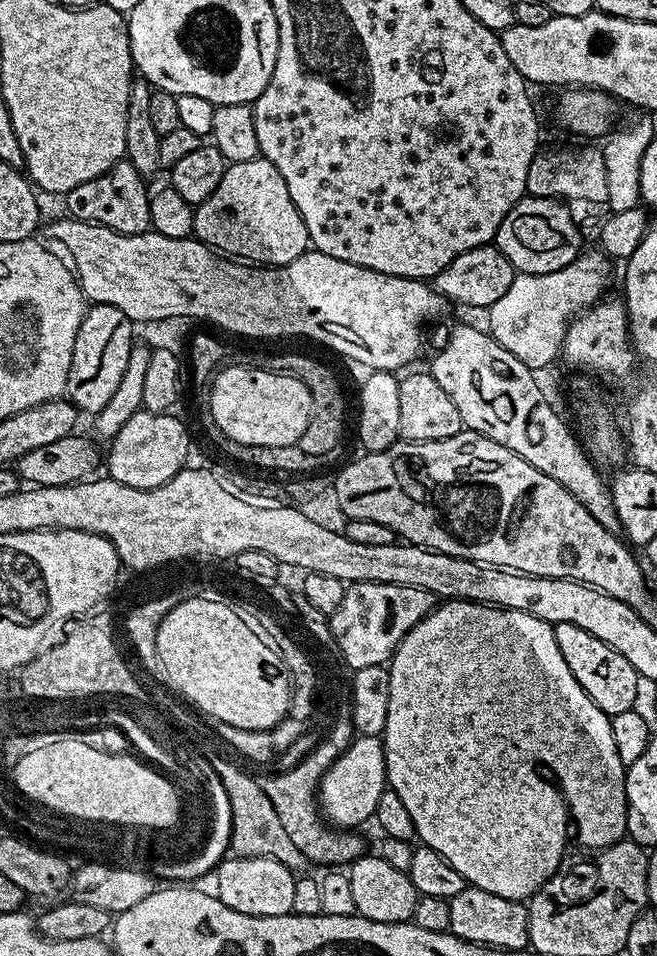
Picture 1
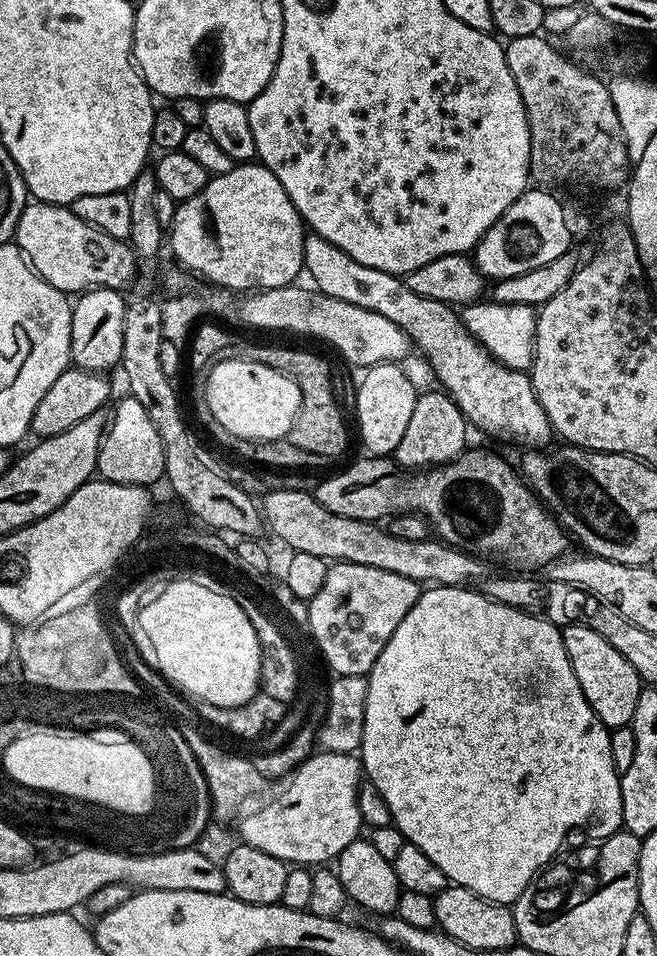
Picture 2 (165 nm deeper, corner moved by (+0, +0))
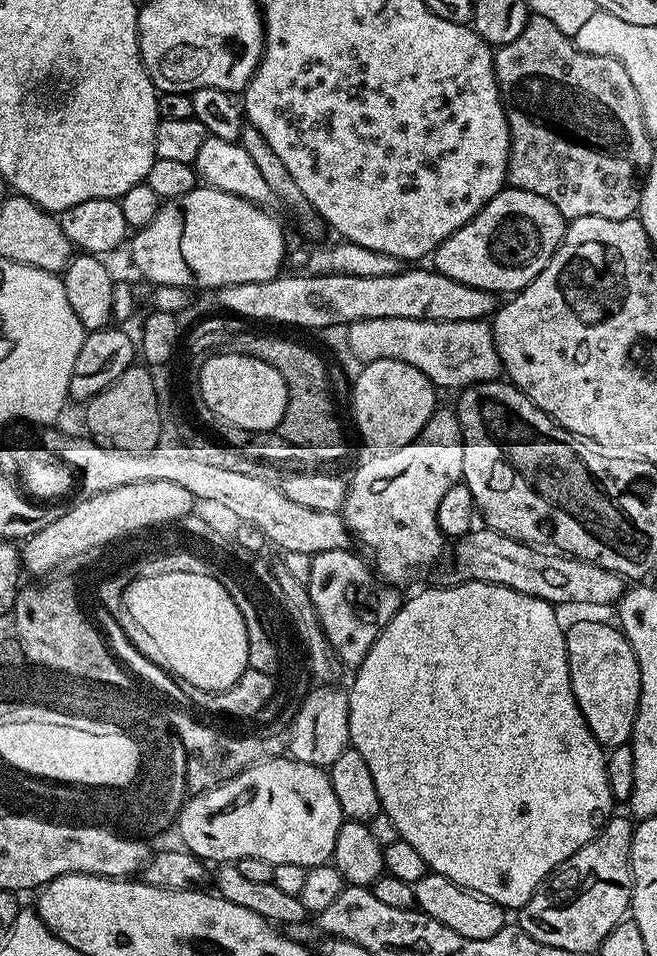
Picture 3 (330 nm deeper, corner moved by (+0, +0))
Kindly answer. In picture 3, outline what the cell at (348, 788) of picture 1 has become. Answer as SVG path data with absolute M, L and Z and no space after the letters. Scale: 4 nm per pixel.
M287 755L250 765L236 776L212 788L189 795L184 809L178 812L179 843L205 862L235 862L242 858L262 858L272 865L294 862L294 866L310 869L325 863L334 850L338 830L345 821L342 806L330 786L327 771L313 764L298 762Z

